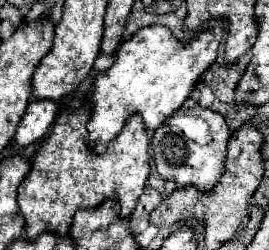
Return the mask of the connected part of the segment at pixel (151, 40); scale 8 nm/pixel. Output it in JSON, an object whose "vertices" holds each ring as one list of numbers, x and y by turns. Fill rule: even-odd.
{"vertices":[[155,23,139,29,129,41,123,41,115,65,95,79,95,91,91,95,93,113,89,119,89,141,93,149,103,153,133,113,141,113,145,127,151,131,163,125,185,103,201,75,215,63,221,39,223,25,215,25,189,41,181,41,165,25]]}

